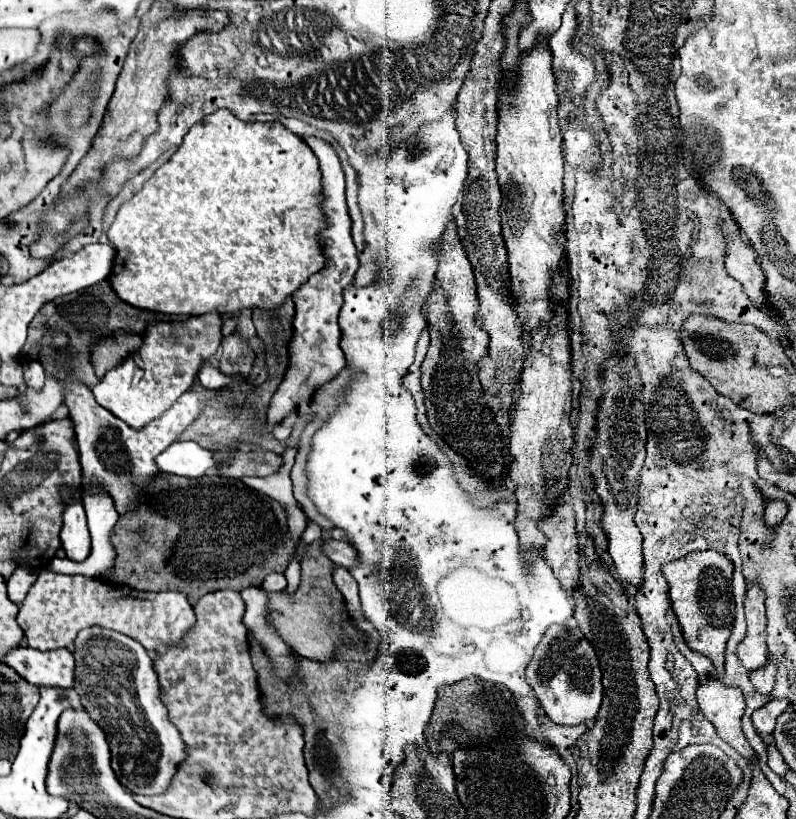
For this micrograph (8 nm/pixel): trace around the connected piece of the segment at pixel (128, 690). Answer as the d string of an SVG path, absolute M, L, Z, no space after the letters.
M91 626L81 630L75 638L75 662L75 692L81 696L81 704L89 716L103 726L107 734L111 746L111 768L115 770L119 782L127 784L127 790L135 794L163 794L177 768L187 760L187 746L159 698L159 682L151 654L137 640L123 636L121 632Z

